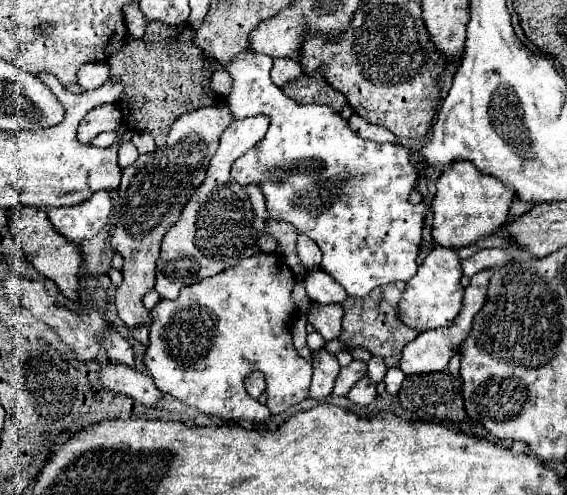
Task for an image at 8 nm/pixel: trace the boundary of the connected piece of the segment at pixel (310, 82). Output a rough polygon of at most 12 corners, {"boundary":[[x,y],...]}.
{"boundary":[[321,70],[283,86],[297,104],[325,104],[337,114],[349,104]]}

